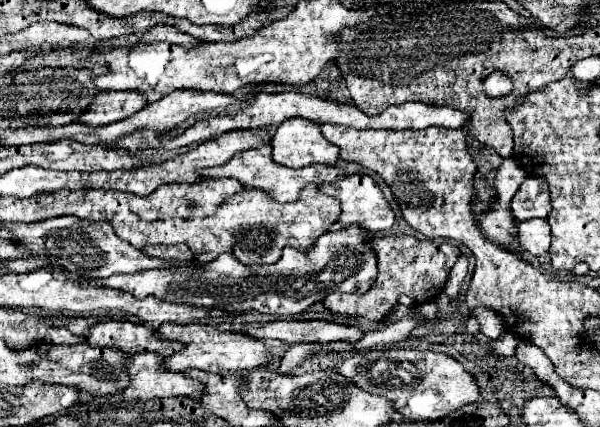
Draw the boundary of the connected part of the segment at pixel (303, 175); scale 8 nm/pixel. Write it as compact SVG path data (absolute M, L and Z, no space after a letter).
M258 146L252 150L244 150L232 156L232 160L228 160L222 166L214 166L214 168L202 168L198 170L200 176L204 178L236 178L242 186L246 188L256 188L256 190L264 190L266 194L270 194L276 202L294 202L300 196L300 190L314 182L314 184L324 184L324 182L334 182L338 178L342 178L342 168L338 166L320 166L320 164L310 164L302 170L292 170L292 168L282 168L280 164L270 162L270 146Z

